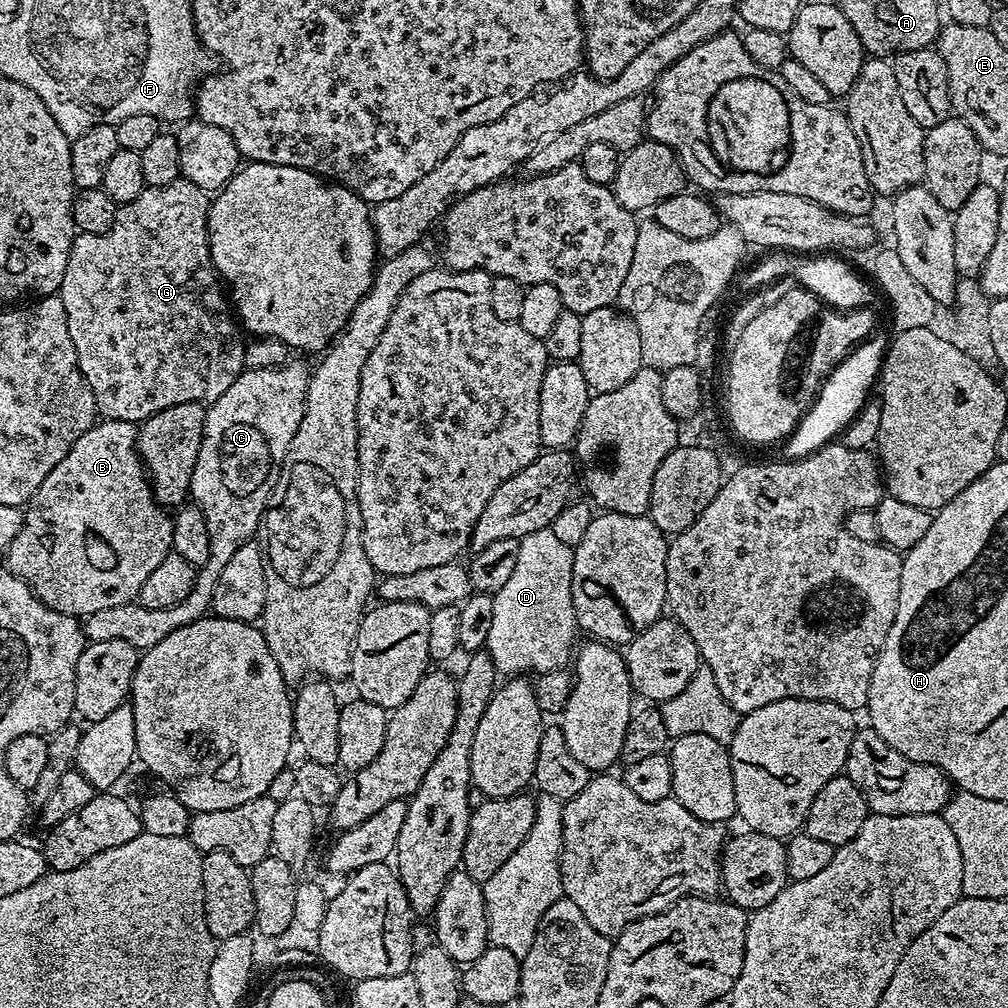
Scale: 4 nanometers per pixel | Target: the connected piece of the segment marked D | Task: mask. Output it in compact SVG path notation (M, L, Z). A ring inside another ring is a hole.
M551 528L535 531L520 540L517 565L502 590L493 595L493 625L484 647L499 675L522 676L528 674L524 672L536 672L541 676L546 672L561 671L564 664L571 661L579 633L572 594L573 554L574 550L559 541Z

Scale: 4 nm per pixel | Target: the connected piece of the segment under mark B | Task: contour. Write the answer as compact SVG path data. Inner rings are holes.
M101 419L70 446L70 454L46 474L42 486L28 501L23 509L24 525L6 549L6 563L47 608L67 616L91 618L98 610L133 603L140 595L142 582L172 551L172 516L164 512L152 495L140 459L137 425Z

